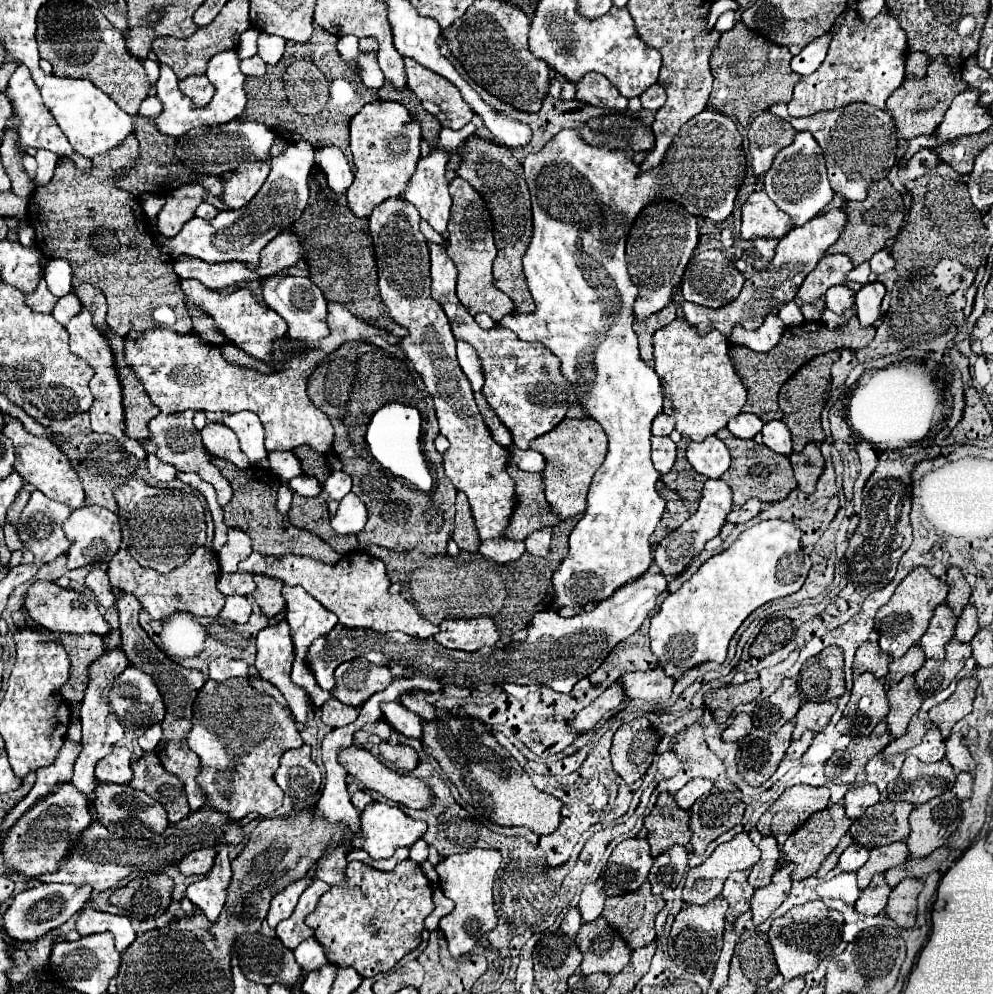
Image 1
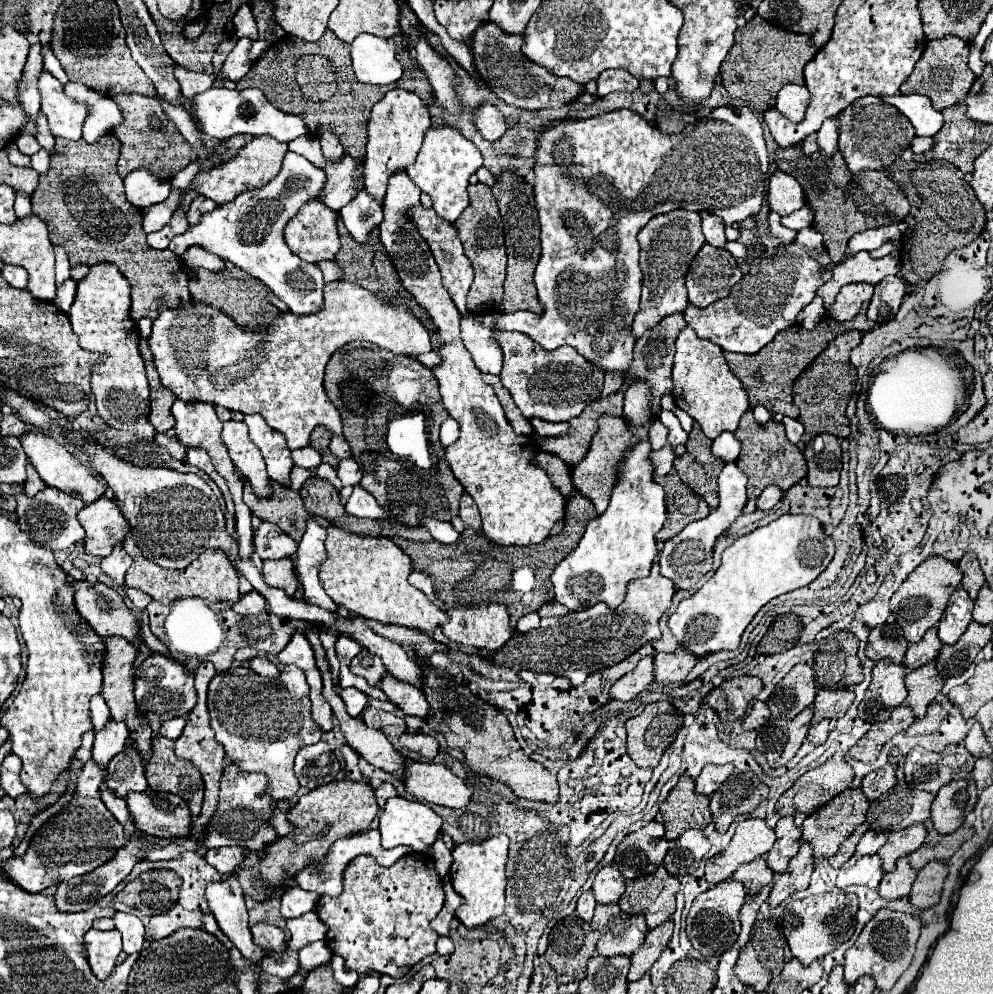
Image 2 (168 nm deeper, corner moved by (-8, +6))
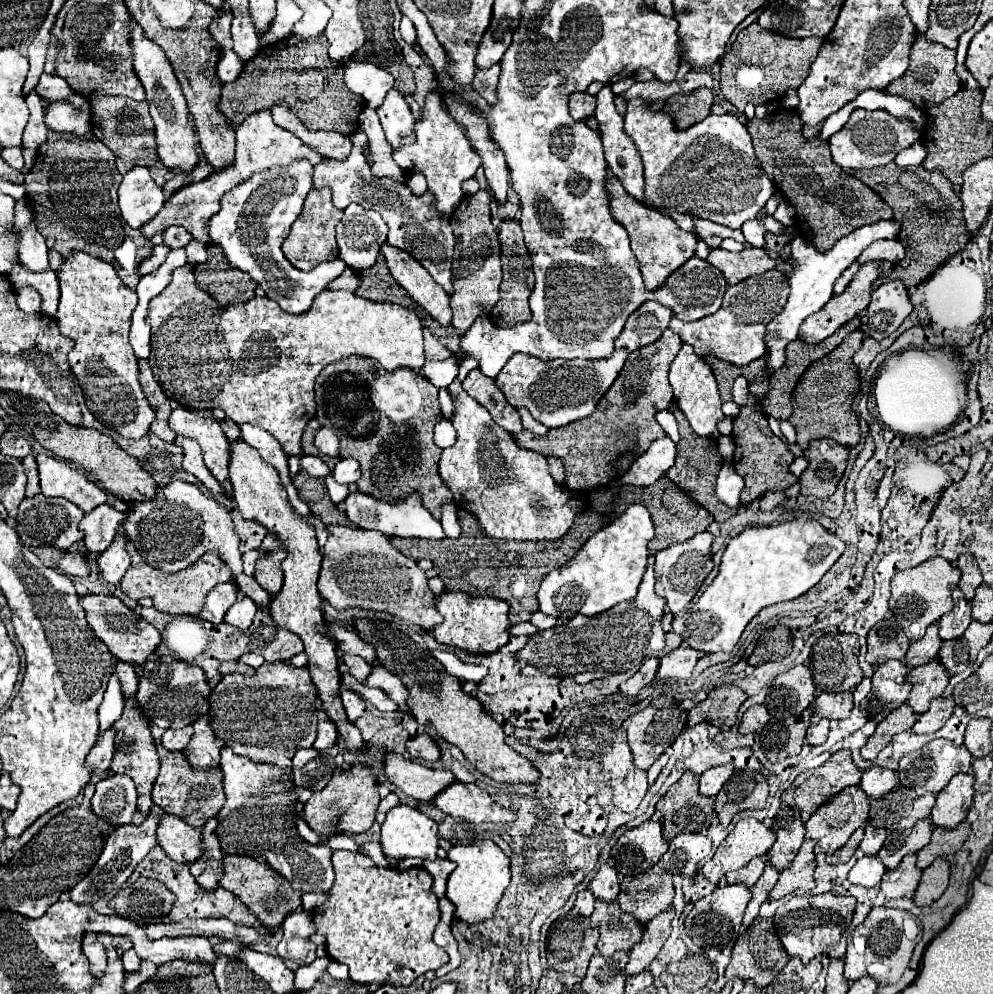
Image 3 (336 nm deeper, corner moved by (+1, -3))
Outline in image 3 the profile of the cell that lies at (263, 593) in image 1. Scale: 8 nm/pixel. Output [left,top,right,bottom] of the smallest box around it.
[256,549,286,595]

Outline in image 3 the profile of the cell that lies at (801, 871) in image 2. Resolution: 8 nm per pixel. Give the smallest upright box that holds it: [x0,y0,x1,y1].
[770,839,816,899]

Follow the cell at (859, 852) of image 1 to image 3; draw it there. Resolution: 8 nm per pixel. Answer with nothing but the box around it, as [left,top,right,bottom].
[860,825,888,855]

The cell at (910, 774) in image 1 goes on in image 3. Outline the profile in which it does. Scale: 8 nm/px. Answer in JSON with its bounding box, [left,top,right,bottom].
[898,739,972,795]

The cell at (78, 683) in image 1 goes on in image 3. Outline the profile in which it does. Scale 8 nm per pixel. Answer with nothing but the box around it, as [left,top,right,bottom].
[110,661,160,817]

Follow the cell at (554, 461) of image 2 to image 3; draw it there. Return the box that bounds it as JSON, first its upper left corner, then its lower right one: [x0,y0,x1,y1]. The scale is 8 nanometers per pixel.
[548,457,566,485]

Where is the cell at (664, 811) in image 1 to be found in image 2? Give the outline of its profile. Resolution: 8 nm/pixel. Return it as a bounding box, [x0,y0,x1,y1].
[661,776,711,842]

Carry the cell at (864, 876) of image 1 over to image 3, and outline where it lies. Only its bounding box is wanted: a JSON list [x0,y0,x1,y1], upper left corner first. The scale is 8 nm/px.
[878,817,934,869]

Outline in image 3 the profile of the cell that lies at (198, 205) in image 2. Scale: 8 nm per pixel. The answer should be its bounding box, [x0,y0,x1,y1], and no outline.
[164,227,192,249]

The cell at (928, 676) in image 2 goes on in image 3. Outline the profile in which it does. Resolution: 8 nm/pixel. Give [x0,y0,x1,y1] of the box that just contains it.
[908,659,950,715]

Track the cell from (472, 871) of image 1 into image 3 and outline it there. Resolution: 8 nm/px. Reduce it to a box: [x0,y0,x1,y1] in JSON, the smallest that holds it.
[446,841,510,923]

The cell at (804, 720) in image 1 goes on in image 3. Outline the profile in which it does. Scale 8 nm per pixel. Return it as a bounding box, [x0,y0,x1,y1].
[810,691,854,723]

